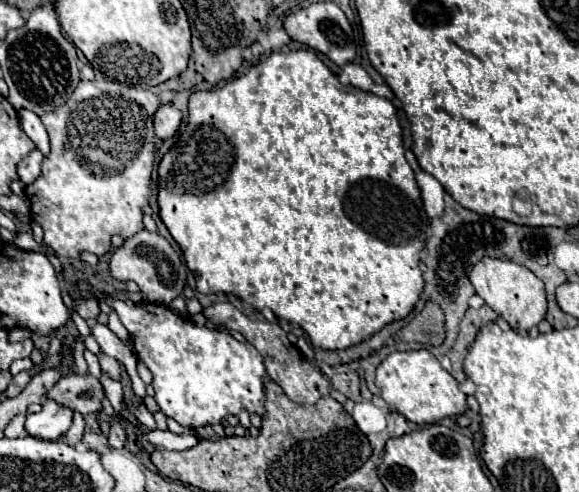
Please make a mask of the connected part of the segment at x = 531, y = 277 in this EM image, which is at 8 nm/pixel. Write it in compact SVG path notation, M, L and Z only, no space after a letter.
M487 256L473 266L469 280L471 280L475 292L485 300L485 304L493 312L497 312L503 320L507 320L511 324L511 328L517 332L531 330L547 314L547 300L545 300L543 282L525 266L519 266L511 260L499 260L499 258Z

